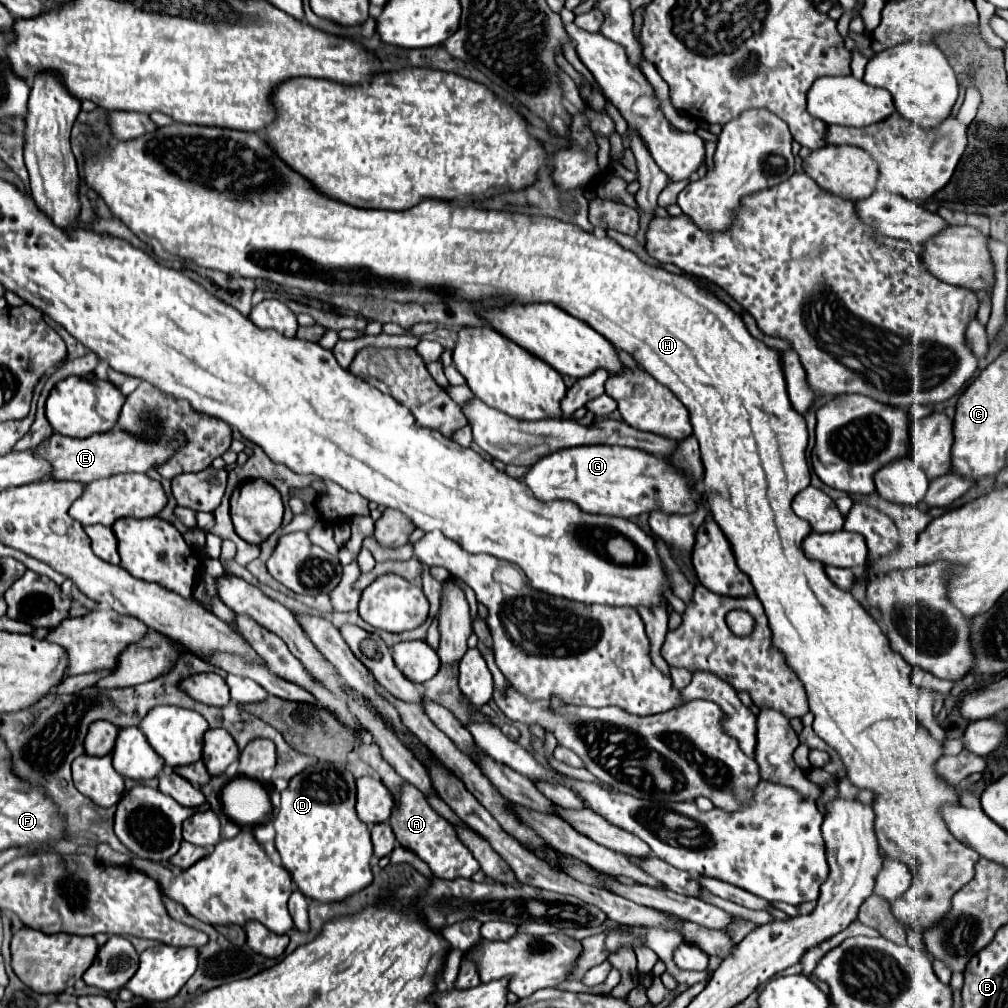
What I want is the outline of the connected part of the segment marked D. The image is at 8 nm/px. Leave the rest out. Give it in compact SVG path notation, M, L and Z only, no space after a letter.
M330 764L308 766L282 792L278 814L272 820L276 850L280 852L282 866L292 874L294 884L306 898L342 902L372 884L370 830L358 820L354 804L354 776L348 770L338 772Z

